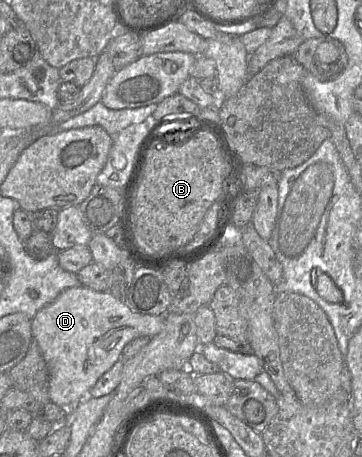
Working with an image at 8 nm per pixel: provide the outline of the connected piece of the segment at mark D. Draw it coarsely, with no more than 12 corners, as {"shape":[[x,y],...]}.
{"shape":[[64,290],[31,319],[50,401],[74,408],[163,316]]}

